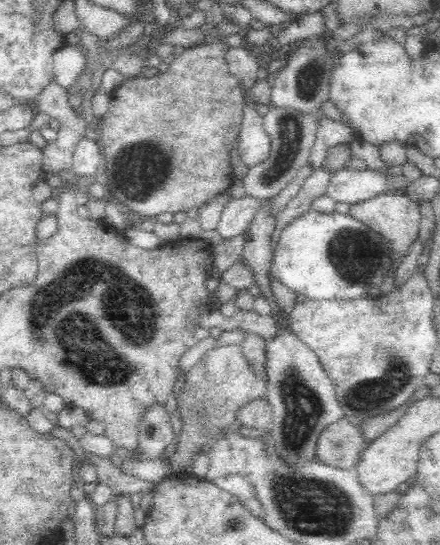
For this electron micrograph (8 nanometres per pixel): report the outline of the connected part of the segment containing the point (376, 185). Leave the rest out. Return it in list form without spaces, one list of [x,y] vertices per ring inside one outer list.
[[[342,169],[331,173],[326,182],[325,195],[337,202],[357,204],[383,191],[395,191],[399,185],[409,183],[404,174],[400,177],[385,178],[381,172],[367,170],[364,172]]]

